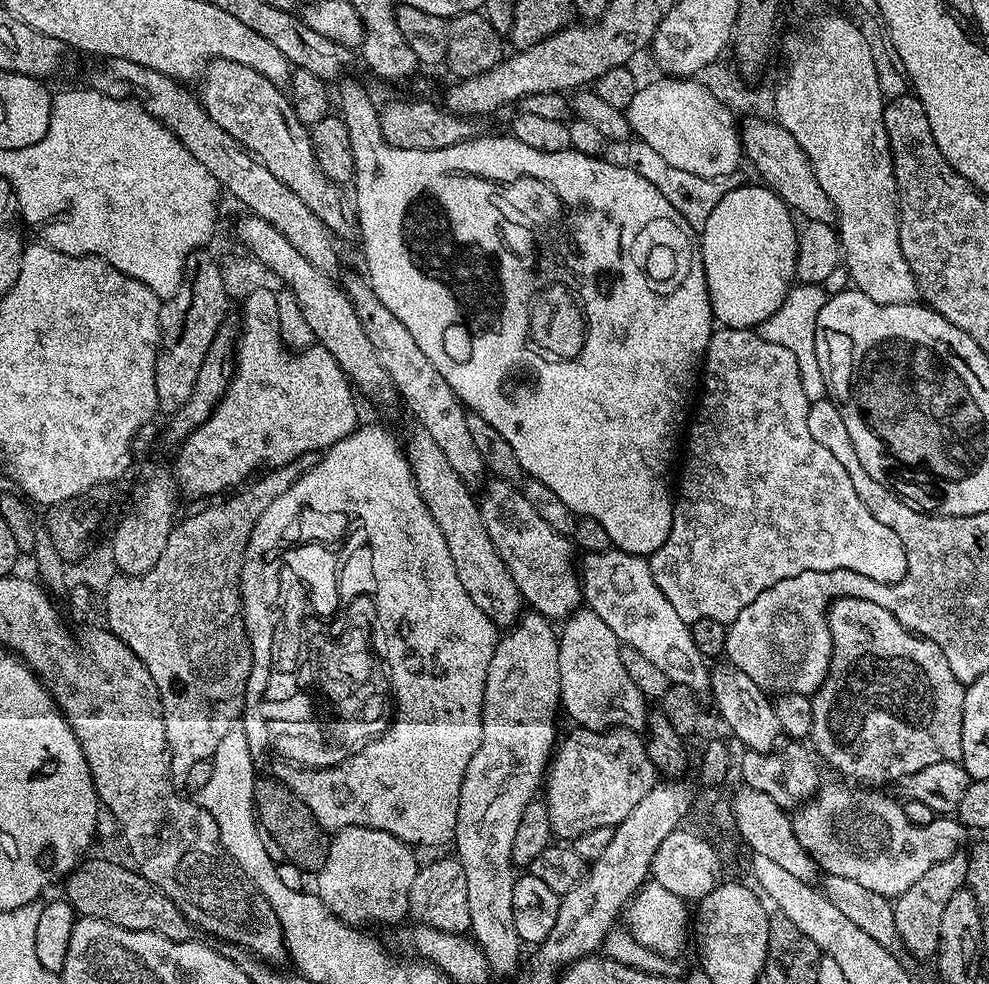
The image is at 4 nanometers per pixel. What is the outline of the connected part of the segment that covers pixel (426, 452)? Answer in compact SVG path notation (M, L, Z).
M416 430L408 440L408 448L406 444L406 455L418 494L422 494L430 518L438 522L438 530L442 530L442 538L446 538L450 558L454 558L454 570L458 570L466 594L470 594L474 606L489 616L497 629L511 628L520 619L526 605L510 570L506 570L506 562L502 562L498 550L494 550L494 542L490 542L490 534L486 534L486 522L482 522L477 497L472 497L473 489L454 474L454 466L446 462L446 454L442 454L438 442L434 442L428 432Z

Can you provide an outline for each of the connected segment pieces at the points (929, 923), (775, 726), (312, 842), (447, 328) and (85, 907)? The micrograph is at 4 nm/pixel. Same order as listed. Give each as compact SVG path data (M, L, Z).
M963 851L955 852L946 862L938 862L938 866L930 866L910 890L901 896L895 897L894 907L891 909L892 917L896 923L896 932L900 935L900 944L908 947L916 956L935 957L936 948L939 946L939 927L942 914L945 913L946 902L956 891L966 885L966 870L968 858Z
M729 662L720 663L723 664L717 668L715 665L710 672L710 697L716 703L717 714L724 719L725 726L730 730L728 732L740 739L747 751L773 751L782 740L775 703L771 699L767 700L765 689L756 685L749 675Z
M260 778L257 779L254 790L254 803L263 835L274 848L276 843L275 851L280 851L287 863L298 866L306 874L315 874L322 870L322 866L326 866L326 854L330 854L329 833L317 822L310 806L306 806L300 796L296 796L278 780Z
M345 79L339 85L341 88L340 96L338 92L338 115L344 121L346 130L350 134L350 147L354 149L354 166L356 167L354 207L358 221L358 236L359 239L364 239L364 260L368 263L366 279L372 285L374 294L378 294L378 302L382 302L382 306L386 306L386 310L390 310L390 314L394 314L394 318L398 318L398 322L402 322L402 326L406 326L406 330L410 330L410 335L413 336L414 342L418 342L422 354L426 354L426 358L430 358L430 362L434 362L434 370L438 370L438 374L442 374L442 378L446 378L450 390L454 390L454 394L465 409L477 412L482 418L486 418L486 422L490 422L490 426L494 426L494 430L498 430L498 434L502 434L502 438L506 438L506 442L510 442L514 454L518 454L521 469L531 479L546 482L546 486L550 486L550 490L554 490L554 494L558 494L558 498L562 498L562 502L566 502L566 506L570 506L570 510L576 513L577 517L589 516L597 520L606 529L606 534L610 534L613 549L629 552L635 556L651 557L653 552L660 549L662 542L666 542L666 538L670 534L674 503L672 459L676 456L676 443L679 440L681 443L682 433L690 420L690 409L693 407L694 397L698 392L698 381L702 376L704 353L708 350L708 343L714 331L714 317L708 297L704 263L700 257L700 246L694 230L688 225L686 218L682 218L682 214L678 214L678 210L674 206L670 206L670 202L666 202L666 198L662 194L662 190L658 190L658 186L646 182L646 178L642 178L642 174L638 174L633 168L629 168L623 163L620 163L621 165L611 164L606 160L607 158L587 156L573 150L539 152L532 149L531 146L526 146L526 142L518 142L511 134L505 134L505 136L481 134L473 136L466 142L458 142L458 146L446 146L446 150L402 150L391 144L382 134L378 104L368 97L368 92L362 85L347 80Z
M85 859L76 865L74 871L63 881L63 899L74 909L77 917L94 918L102 922L110 922L114 926L122 926L126 930L142 930L157 932L167 940L193 939L194 929L191 922L184 917L182 910L170 902L158 886L154 886L147 878L141 876L135 867L123 868L112 860Z

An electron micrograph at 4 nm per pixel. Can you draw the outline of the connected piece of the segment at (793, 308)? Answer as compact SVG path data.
M797 283L786 294L782 306L766 318L759 326L759 333L766 342L778 342L778 346L786 346L790 354L800 364L800 377L802 378L802 390L806 390L806 398L809 402L823 400L826 396L824 379L822 378L822 366L818 366L818 354L816 353L816 323L822 306L826 306L829 295L824 292L821 285Z

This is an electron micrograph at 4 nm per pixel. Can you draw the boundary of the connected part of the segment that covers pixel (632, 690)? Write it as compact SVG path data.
M577 610L563 621L558 632L560 649L560 702L573 725L602 732L610 728L645 727L650 711L646 697L634 686L626 666L622 666L620 639L590 610Z

